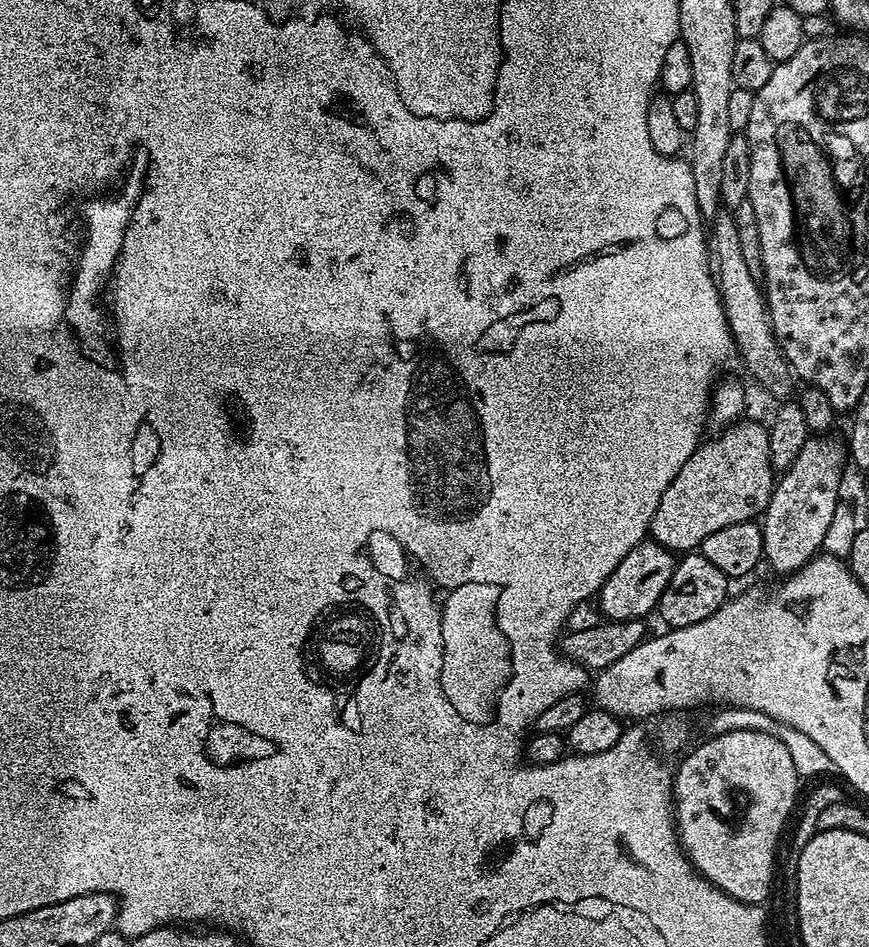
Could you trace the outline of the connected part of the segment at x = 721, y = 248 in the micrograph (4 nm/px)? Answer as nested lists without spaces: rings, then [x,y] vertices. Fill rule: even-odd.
[[[722,210],[710,226],[710,240],[714,255],[714,272],[719,286],[720,301],[726,314],[727,325],[730,326],[733,345],[741,356],[749,374],[768,392],[785,399],[792,390],[794,374],[787,360],[781,354],[780,347],[773,334],[772,321],[767,311],[767,303],[763,289],[747,269],[739,246],[739,235],[735,217]]]

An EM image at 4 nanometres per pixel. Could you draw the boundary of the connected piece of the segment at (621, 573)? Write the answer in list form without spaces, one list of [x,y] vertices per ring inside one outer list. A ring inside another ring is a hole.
[[[646,538],[618,566],[614,566],[614,574],[606,578],[606,582],[598,593],[600,611],[609,620],[644,620],[657,611],[662,590],[666,590],[666,582],[670,582],[670,574],[674,574],[677,557],[668,548],[657,544],[655,540]]]

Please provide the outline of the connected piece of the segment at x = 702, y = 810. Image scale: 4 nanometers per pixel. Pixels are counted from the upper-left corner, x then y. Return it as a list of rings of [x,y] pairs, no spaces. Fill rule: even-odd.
[[[739,728],[733,732],[723,732],[717,736],[709,735],[708,740],[704,740],[674,772],[672,782],[672,799],[674,801],[674,819],[676,822],[676,834],[680,838],[680,847],[693,868],[700,875],[704,876],[716,888],[722,889],[730,898],[734,898],[743,904],[760,906],[765,903],[773,894],[772,875],[776,872],[776,847],[780,844],[780,835],[784,832],[784,823],[788,820],[788,815],[792,812],[792,807],[796,804],[796,795],[800,792],[802,777],[796,771],[794,758],[790,758],[790,750],[786,747],[781,737],[768,730],[759,728]]]

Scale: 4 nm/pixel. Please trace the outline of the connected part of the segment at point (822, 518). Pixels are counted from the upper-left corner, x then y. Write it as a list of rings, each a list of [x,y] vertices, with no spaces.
[[[816,434],[808,439],[798,450],[798,458],[790,462],[788,468],[783,469],[784,476],[775,481],[772,489],[770,502],[762,513],[762,527],[764,530],[764,560],[774,571],[779,574],[791,574],[796,572],[806,562],[810,562],[824,547],[826,529],[830,526],[830,521],[834,519],[836,508],[842,502],[840,496],[840,483],[844,480],[844,460],[846,464],[846,448],[828,434]]]

